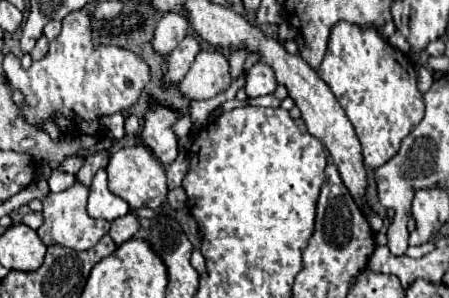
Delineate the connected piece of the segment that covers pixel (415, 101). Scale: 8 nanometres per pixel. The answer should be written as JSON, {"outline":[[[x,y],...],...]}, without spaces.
{"outline":[[[343,21],[339,25],[335,25],[331,31],[327,55],[325,55],[323,63],[319,65],[317,73],[331,87],[331,91],[335,93],[345,115],[349,117],[349,121],[361,141],[363,159],[365,159],[367,167],[377,169],[377,167],[385,165],[399,151],[403,137],[407,133],[411,133],[411,129],[423,119],[425,103],[423,103],[421,91],[417,89],[417,73],[415,73],[411,59],[405,53],[393,49],[377,33],[375,27],[359,27],[359,25],[351,25],[351,23],[343,23]]]}

